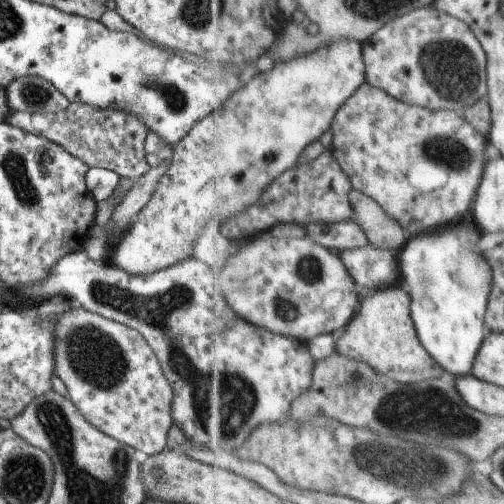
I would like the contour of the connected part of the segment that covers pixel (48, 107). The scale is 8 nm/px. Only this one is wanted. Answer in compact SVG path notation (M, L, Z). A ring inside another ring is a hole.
M40 77L14 79L6 88L7 106L14 115L59 113L68 108L69 100L53 84Z

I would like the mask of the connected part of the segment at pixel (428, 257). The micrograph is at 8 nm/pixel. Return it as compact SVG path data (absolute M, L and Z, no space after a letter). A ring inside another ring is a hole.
M468 218L466 222L460 222L456 226L446 226L444 230L411 237L398 255L402 274L400 285L413 298L412 310L420 338L439 364L445 366L448 373L458 377L474 374L475 364L490 333L487 314L495 288L495 270L489 258L484 256L484 252L480 253L483 234L476 220Z

